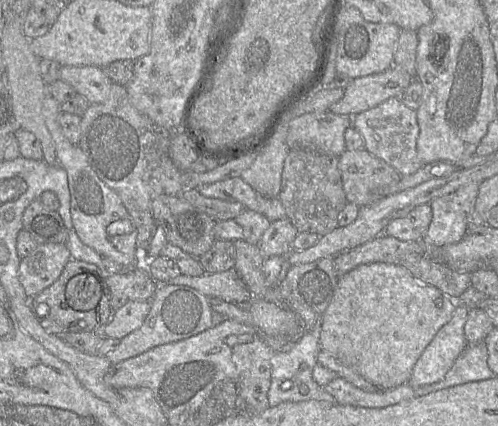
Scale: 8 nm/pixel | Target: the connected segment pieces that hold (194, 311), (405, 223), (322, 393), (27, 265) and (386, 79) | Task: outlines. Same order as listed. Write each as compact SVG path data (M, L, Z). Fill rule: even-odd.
M161 284L150 304L150 311L143 325L122 338L118 347L105 355L113 365L156 346L186 339L213 327L209 298L192 287Z
M430 204L415 207L405 217L391 220L384 234L402 241L420 241L423 239L432 220Z
M317 314L317 319L313 328L306 332L293 346L293 348L286 353L275 352L270 359L271 364L271 384L267 393L269 407L276 406L282 402L300 402L306 400L319 400L329 403L336 402L334 397L328 394L324 387L318 385L313 379L313 368L317 363L317 354L320 350L319 338L321 331L322 314ZM290 381L291 388L287 390L281 389L283 382ZM305 385L308 388L306 394L301 394L299 388Z
M64 243L37 245L34 251L21 259L19 281L28 298L53 284L70 259L70 250Z
M394 65L381 73L354 78L344 89L343 97L331 105L329 111L337 115L354 116L388 98L396 97L414 78Z

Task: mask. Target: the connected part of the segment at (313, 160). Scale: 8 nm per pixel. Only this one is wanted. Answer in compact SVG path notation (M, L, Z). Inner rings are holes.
M305 148L290 149L284 160L278 198L298 233L323 236L336 229L338 215L347 204L339 170L339 157Z

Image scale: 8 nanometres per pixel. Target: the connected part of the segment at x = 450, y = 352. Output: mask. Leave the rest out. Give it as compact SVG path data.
M458 303L451 319L435 334L413 367L407 384L421 387L441 381L468 346L464 335L469 306Z

